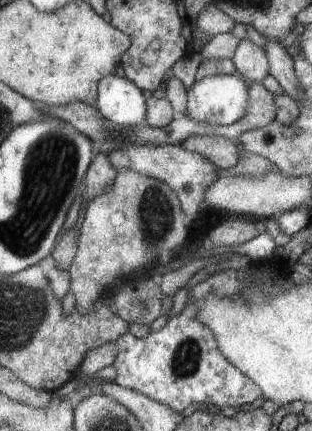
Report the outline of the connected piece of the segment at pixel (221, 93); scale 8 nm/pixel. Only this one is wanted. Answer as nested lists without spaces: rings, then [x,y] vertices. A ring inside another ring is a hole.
[[[234,73],[234,75],[214,75],[214,77],[204,77],[196,81],[188,91],[186,91],[186,111],[184,117],[198,121],[202,125],[210,127],[228,127],[240,121],[250,109],[250,97],[248,97],[248,87],[244,79]]]

